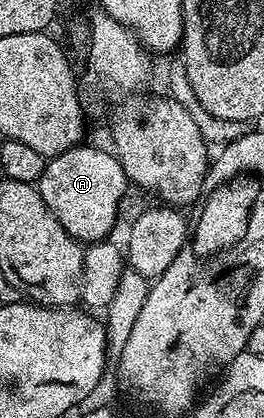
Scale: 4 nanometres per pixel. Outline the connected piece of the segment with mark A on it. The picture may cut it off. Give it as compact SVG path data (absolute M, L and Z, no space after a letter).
M88 144L75 146L57 157L48 159L43 170L43 176L37 183L40 195L43 196L48 210L59 220L71 237L83 244L104 241L110 235L108 233L117 220L123 196L127 188L129 189L129 181L126 173L123 172L122 165L119 164L112 151L106 150L88 146Z

